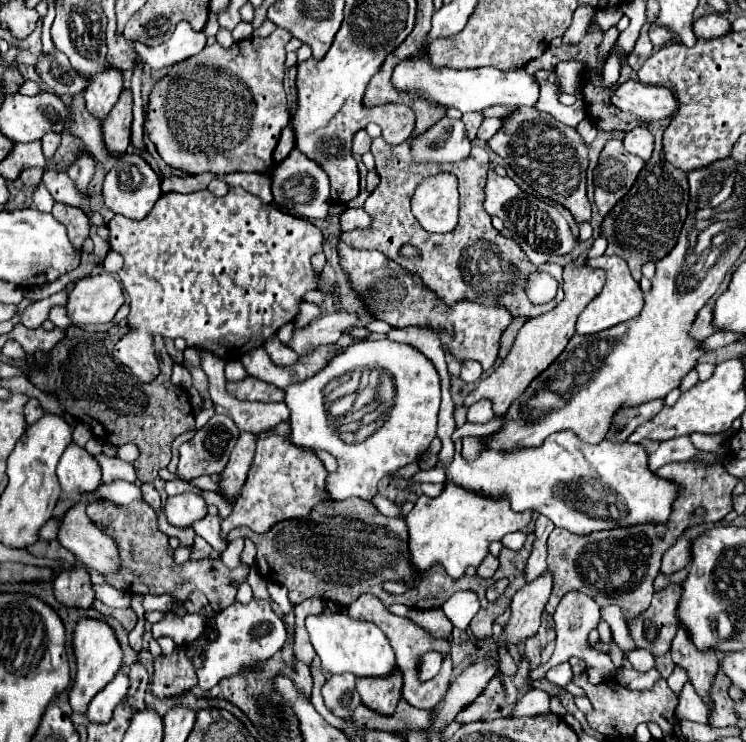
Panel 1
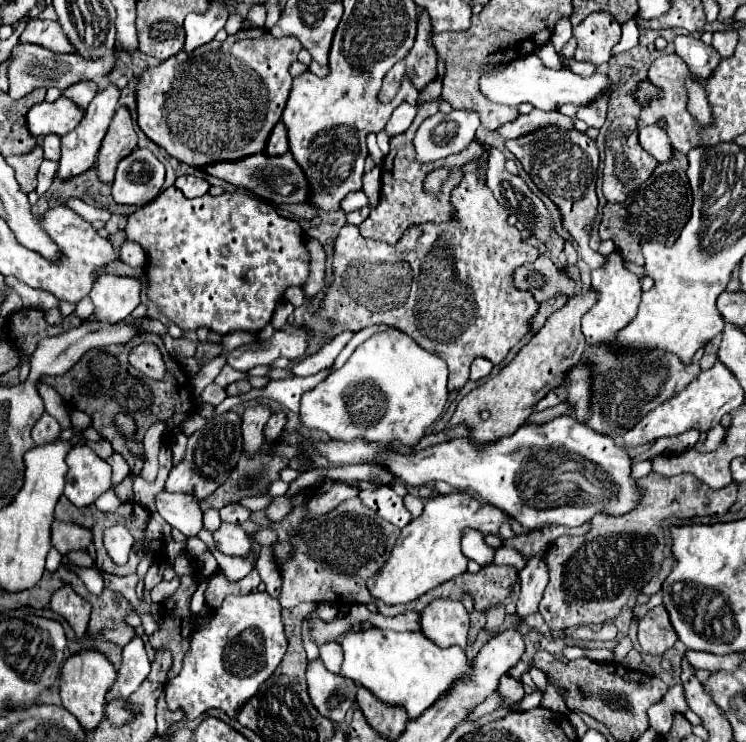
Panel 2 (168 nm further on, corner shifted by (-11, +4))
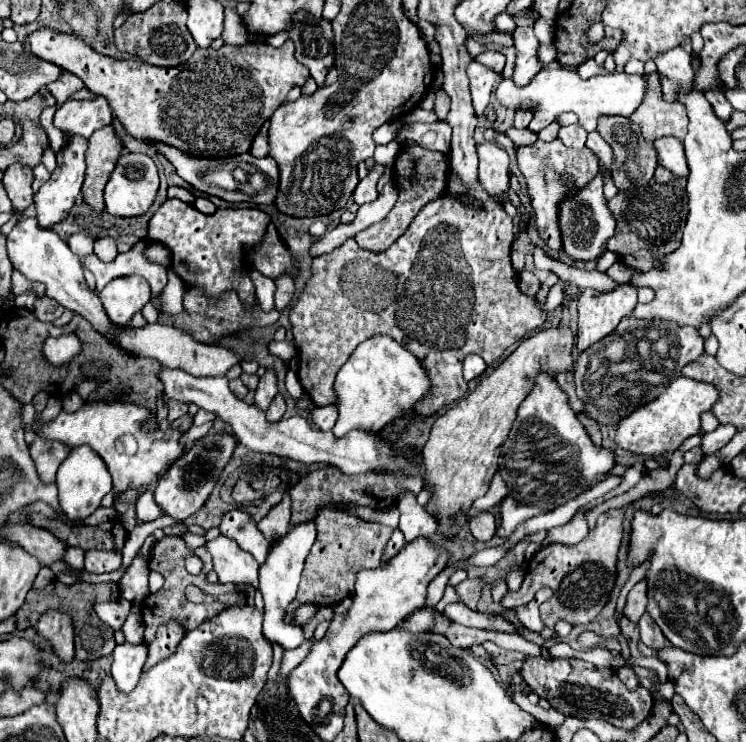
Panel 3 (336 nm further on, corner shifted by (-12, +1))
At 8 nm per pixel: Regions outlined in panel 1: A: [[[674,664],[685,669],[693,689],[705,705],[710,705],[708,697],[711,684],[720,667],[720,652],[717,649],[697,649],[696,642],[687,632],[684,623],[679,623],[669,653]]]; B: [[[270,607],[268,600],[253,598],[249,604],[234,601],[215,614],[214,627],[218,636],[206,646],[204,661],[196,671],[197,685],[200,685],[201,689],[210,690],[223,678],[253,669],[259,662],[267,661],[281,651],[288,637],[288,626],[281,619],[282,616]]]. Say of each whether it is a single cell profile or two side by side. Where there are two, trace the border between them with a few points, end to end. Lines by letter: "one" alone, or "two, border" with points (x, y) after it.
A: one
B: one

